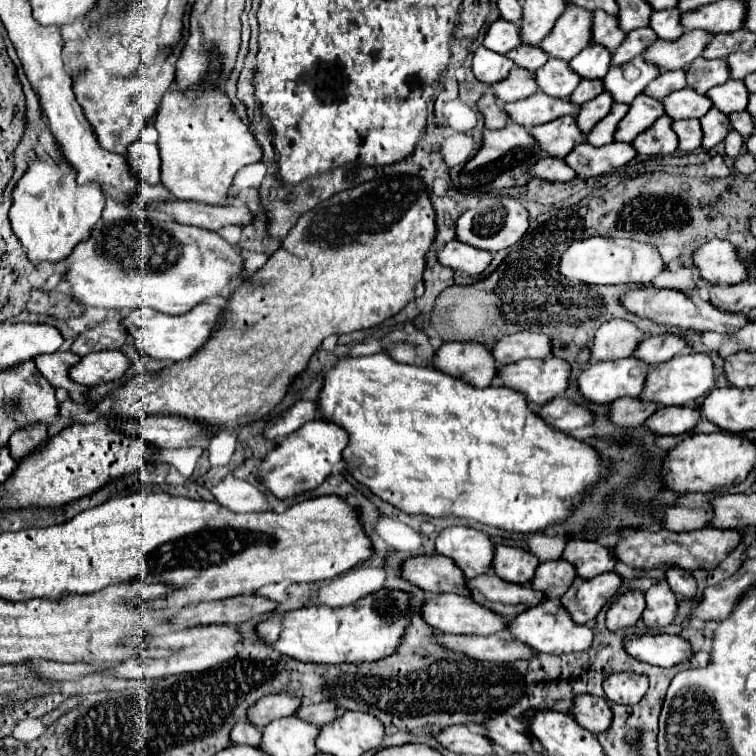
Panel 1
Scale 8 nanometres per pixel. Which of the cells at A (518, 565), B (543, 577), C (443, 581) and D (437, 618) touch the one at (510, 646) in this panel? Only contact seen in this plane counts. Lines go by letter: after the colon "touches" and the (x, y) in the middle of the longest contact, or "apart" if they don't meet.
A: apart
B: apart
C: apart
D: touches (470, 634)

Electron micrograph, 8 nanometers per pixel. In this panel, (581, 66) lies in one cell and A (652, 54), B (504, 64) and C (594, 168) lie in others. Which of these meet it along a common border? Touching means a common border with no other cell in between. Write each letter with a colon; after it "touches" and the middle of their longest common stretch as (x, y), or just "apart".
A: apart
B: apart
C: apart

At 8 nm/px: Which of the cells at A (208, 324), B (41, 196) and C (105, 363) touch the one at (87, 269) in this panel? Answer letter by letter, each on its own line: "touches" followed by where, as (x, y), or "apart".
A: touches (168, 313)
B: touches (82, 240)
C: apart

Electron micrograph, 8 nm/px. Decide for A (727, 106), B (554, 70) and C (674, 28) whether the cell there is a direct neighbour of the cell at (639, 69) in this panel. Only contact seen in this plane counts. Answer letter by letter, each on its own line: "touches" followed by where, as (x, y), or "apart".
A: apart
B: apart
C: apart

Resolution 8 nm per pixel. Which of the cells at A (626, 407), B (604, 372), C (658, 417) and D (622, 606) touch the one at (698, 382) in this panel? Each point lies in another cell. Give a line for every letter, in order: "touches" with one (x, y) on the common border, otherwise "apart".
A: touches (647, 401)
B: touches (644, 381)
C: touches (674, 405)
D: apart

